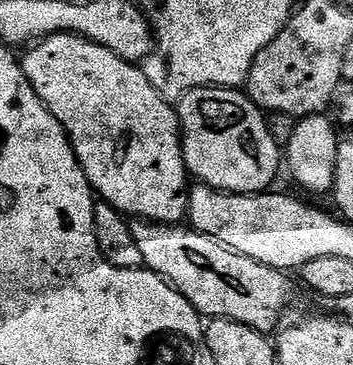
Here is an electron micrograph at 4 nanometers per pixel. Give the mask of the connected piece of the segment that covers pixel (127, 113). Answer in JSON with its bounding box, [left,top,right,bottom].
[21,33,189,225]

